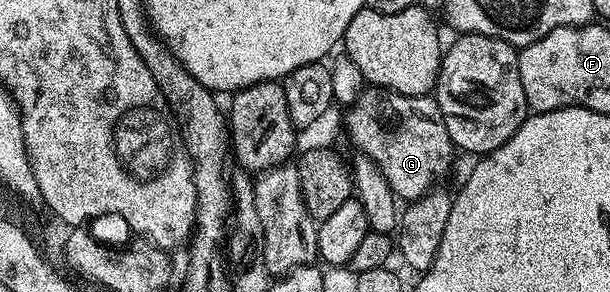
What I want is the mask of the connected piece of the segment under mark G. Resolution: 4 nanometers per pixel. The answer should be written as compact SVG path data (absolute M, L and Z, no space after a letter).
M368 85L345 111L348 112L344 115L344 127L353 145L384 175L397 200L422 197L439 180L439 175L447 173L454 148L435 98L403 95Z

